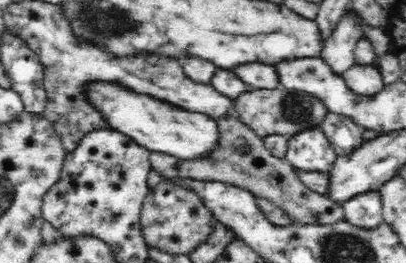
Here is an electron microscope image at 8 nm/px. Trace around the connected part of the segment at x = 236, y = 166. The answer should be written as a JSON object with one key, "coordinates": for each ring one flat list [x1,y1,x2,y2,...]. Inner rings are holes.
{"coordinates":[[234,111,221,114,218,118,218,127,220,127,220,146,214,150,210,158,182,160,158,151,151,151,149,154,151,168,164,178,196,177,196,179,224,181,229,185,240,186,257,198,268,199,284,209,292,217,294,224,325,225,345,220,343,203,336,203,330,196,311,190,300,179,298,169,290,164,285,156,274,156,266,148,263,137,258,136,248,125,240,121]]}

